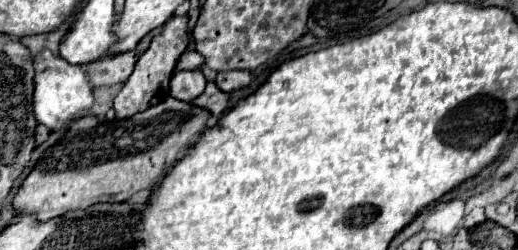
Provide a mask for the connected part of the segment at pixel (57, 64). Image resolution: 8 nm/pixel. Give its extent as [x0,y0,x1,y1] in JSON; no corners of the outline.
[35,50,93,130]

